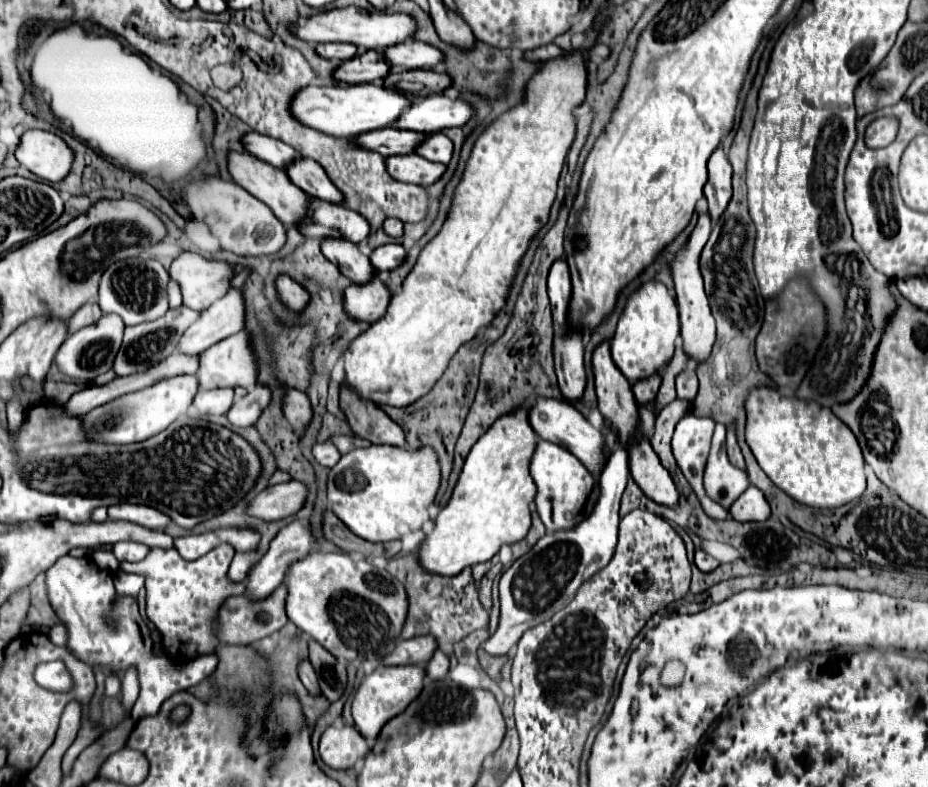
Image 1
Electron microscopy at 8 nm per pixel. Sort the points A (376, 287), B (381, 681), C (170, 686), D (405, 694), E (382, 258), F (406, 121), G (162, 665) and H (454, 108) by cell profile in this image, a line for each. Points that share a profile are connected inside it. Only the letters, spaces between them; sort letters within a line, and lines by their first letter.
A
B D
C G
E
F H

